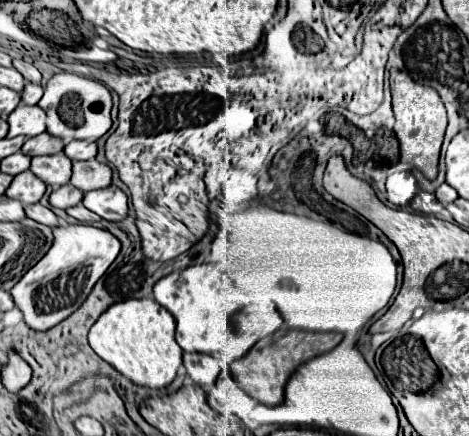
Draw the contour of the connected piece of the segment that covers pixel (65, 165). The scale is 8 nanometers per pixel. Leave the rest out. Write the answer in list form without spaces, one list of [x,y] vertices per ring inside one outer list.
[[[64,153],[34,157],[32,159],[32,173],[38,175],[46,185],[60,187],[70,181],[72,175],[72,161]]]

